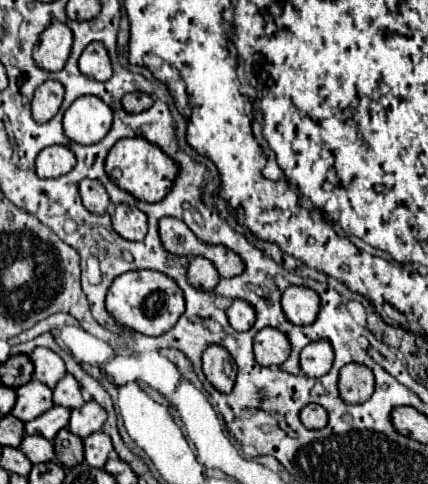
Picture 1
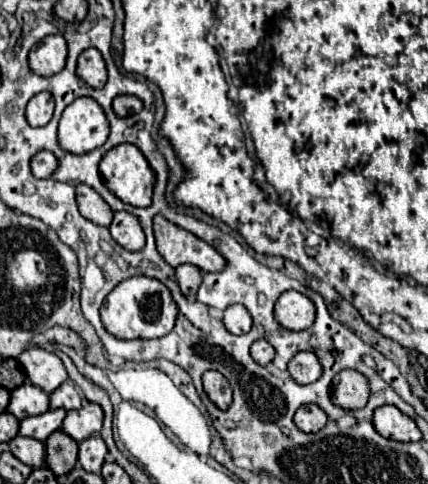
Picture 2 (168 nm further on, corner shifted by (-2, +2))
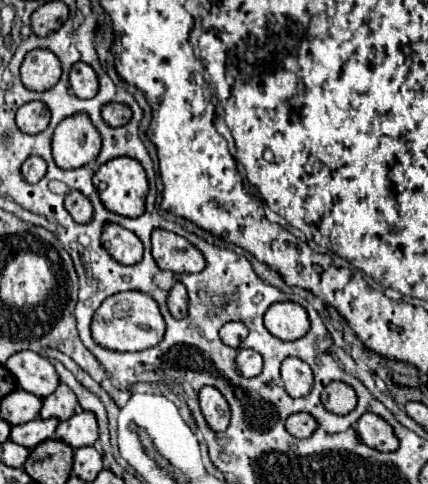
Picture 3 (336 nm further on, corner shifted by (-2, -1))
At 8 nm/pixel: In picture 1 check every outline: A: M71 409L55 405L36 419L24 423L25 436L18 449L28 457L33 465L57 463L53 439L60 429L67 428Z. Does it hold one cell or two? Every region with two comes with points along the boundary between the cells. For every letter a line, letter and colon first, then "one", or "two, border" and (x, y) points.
A: two, border (25, 435), (41, 434), (52, 441)

